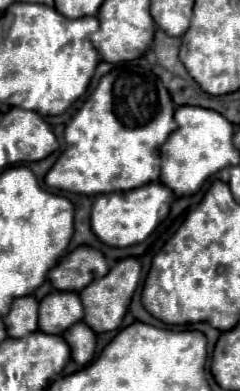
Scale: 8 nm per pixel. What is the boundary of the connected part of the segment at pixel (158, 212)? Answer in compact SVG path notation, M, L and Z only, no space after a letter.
M147 183L131 191L97 195L91 209L91 229L99 237L99 241L111 247L125 249L143 243L155 231L155 227L169 215L169 207L173 199L175 195L163 183Z

